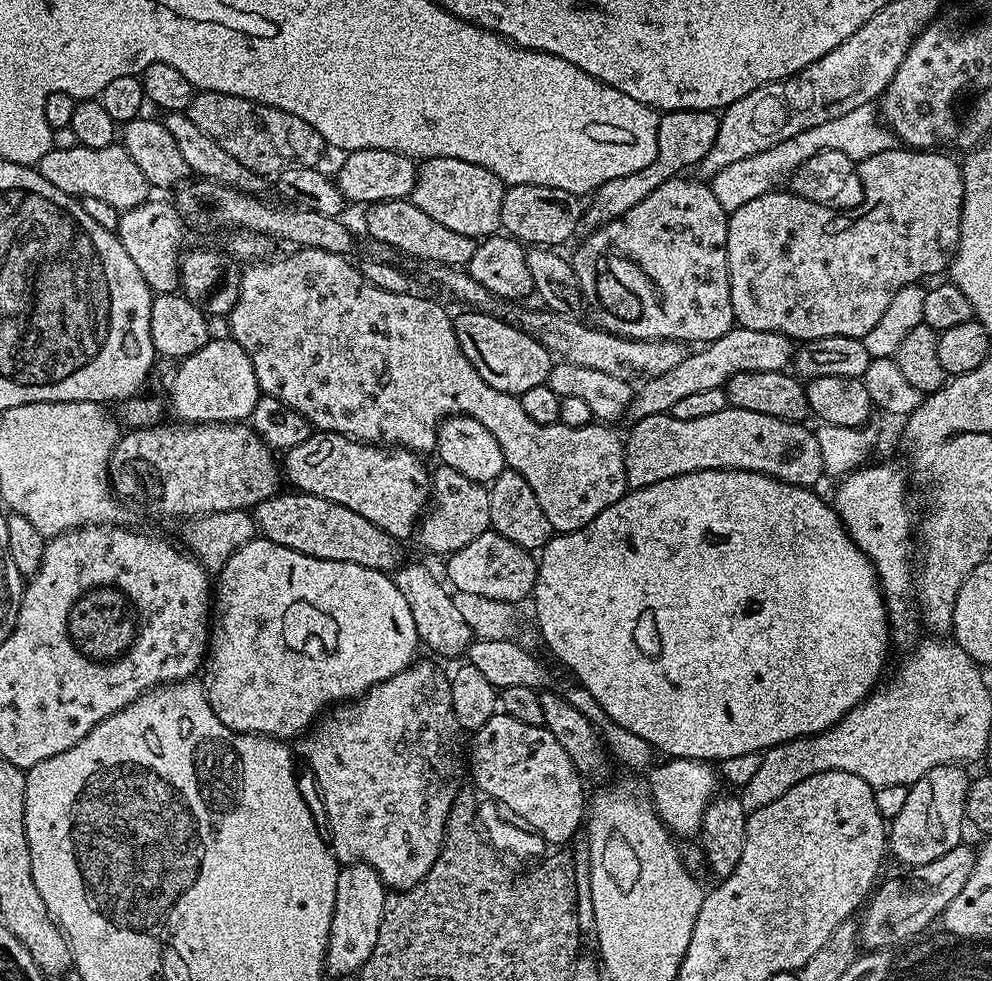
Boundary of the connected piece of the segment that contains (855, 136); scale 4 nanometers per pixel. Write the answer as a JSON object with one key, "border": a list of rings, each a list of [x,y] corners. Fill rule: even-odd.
{"border":[[[872,104],[858,106],[858,110],[842,114],[842,118],[830,118],[830,122],[822,122],[822,126],[810,126],[810,130],[802,130],[802,134],[794,134],[794,138],[786,138],[786,142],[770,146],[770,150],[762,150],[762,154],[742,158],[742,162],[734,162],[734,166],[726,166],[726,170],[711,177],[710,187],[714,198],[718,198],[725,212],[731,214],[738,210],[738,206],[746,206],[746,202],[766,194],[773,186],[783,185],[780,183],[783,180],[785,183],[806,158],[814,158],[814,154],[822,150],[838,150],[859,162],[874,158],[874,154],[882,154],[882,150],[890,150],[897,144],[896,137],[884,127]]]}

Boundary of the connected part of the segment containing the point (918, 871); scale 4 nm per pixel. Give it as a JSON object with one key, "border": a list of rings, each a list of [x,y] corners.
{"border":[[[961,842],[954,850],[946,850],[942,858],[934,858],[934,862],[909,867],[904,877],[881,879],[869,895],[866,907],[859,917],[859,943],[868,950],[892,950],[895,949],[895,944],[915,941],[921,934],[927,933],[931,929],[928,927],[943,917],[946,906],[950,906],[950,902],[962,894],[962,886],[966,886],[966,881],[974,870],[976,853],[975,847],[967,848],[967,843]]]}

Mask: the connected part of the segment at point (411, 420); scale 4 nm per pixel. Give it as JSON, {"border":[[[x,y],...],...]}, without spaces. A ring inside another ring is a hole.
{"border":[[[297,247],[292,250],[289,256],[280,256],[277,260],[269,259],[267,262],[252,262],[243,269],[242,275],[240,277],[240,293],[238,294],[238,302],[234,306],[234,310],[227,317],[226,323],[232,327],[232,332],[230,332],[231,339],[238,342],[238,346],[242,346],[242,350],[246,350],[246,354],[250,358],[250,362],[254,366],[254,374],[258,378],[258,386],[260,387],[261,393],[265,396],[273,396],[278,398],[278,402],[286,402],[286,406],[290,406],[298,414],[302,414],[302,418],[306,418],[308,423],[312,425],[313,429],[322,432],[337,432],[343,436],[349,437],[353,440],[358,440],[366,444],[375,444],[377,446],[395,446],[398,448],[407,448],[408,451],[417,454],[425,454],[424,452],[429,452],[429,454],[435,453],[436,450],[436,429],[441,420],[446,416],[469,416],[474,418],[478,422],[482,422],[482,426],[486,426],[486,430],[490,430],[490,434],[494,434],[494,439],[498,441],[498,446],[502,446],[502,454],[504,455],[505,465],[511,471],[522,474],[522,478],[526,478],[526,482],[530,482],[530,490],[534,490],[534,498],[538,498],[538,506],[542,506],[542,514],[550,522],[553,533],[559,534],[562,532],[573,532],[578,530],[582,526],[586,526],[590,522],[594,522],[594,518],[598,518],[598,514],[602,514],[602,510],[606,510],[606,506],[614,506],[614,502],[618,502],[618,498],[622,498],[624,493],[629,491],[628,479],[626,478],[626,462],[624,461],[624,440],[615,432],[615,427],[609,426],[604,422],[593,422],[587,424],[586,426],[566,426],[565,424],[539,424],[534,422],[534,418],[529,418],[526,414],[526,410],[522,410],[522,402],[519,396],[511,396],[506,394],[502,390],[494,390],[494,386],[486,386],[486,382],[482,382],[482,374],[478,374],[478,370],[474,370],[474,366],[470,366],[470,358],[466,358],[466,354],[462,354],[462,350],[458,346],[458,338],[454,334],[454,326],[452,325],[453,317],[451,315],[447,316],[444,313],[444,308],[440,304],[435,304],[432,300],[427,300],[424,296],[416,296],[412,292],[407,292],[406,294],[390,294],[390,290],[378,290],[378,286],[369,284],[365,281],[363,274],[360,273],[359,267],[354,263],[351,264],[352,260],[347,256],[339,256],[338,254],[328,253],[326,250],[312,249],[312,248],[301,248]]]}

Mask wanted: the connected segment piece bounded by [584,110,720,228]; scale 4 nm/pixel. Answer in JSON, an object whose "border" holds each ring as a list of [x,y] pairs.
{"border":[[[678,110],[677,112],[665,112],[660,116],[660,125],[656,135],[656,161],[650,167],[644,167],[634,174],[622,175],[620,178],[612,178],[609,182],[596,188],[587,203],[584,220],[597,228],[611,220],[616,220],[626,211],[633,209],[638,202],[646,198],[662,182],[673,179],[683,168],[699,165],[702,158],[714,146],[714,138],[718,138],[718,126],[720,117],[715,111],[703,112],[702,110]]]}

